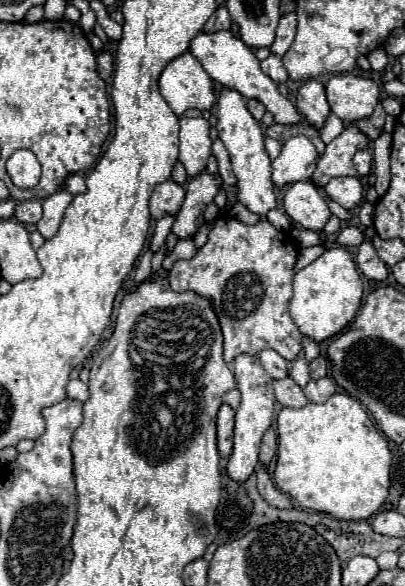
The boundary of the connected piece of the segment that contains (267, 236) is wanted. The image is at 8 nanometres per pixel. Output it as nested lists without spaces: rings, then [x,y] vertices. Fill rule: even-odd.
[[[217,218],[209,240],[197,250],[191,260],[177,260],[169,272],[169,286],[175,292],[195,290],[195,294],[207,298],[219,318],[225,338],[225,362],[233,362],[237,354],[257,354],[265,348],[277,350],[285,360],[295,360],[301,352],[301,332],[289,316],[289,302],[293,296],[293,264],[297,260],[297,246],[291,234],[275,230],[265,218],[249,226],[235,218]]]

